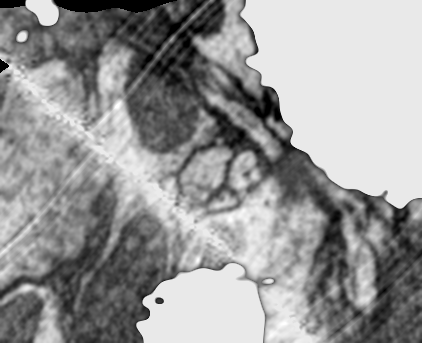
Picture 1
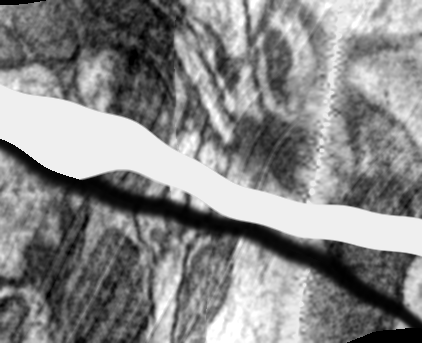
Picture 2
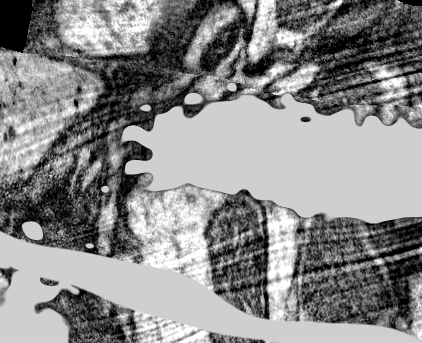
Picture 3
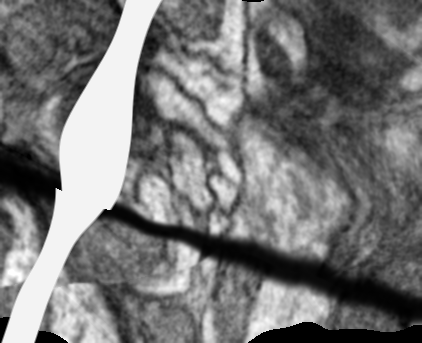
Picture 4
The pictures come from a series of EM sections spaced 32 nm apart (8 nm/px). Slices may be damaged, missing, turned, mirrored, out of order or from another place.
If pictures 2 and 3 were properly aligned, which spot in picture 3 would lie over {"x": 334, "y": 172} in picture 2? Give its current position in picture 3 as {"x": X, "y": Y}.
{"x": 91, "y": 197}

